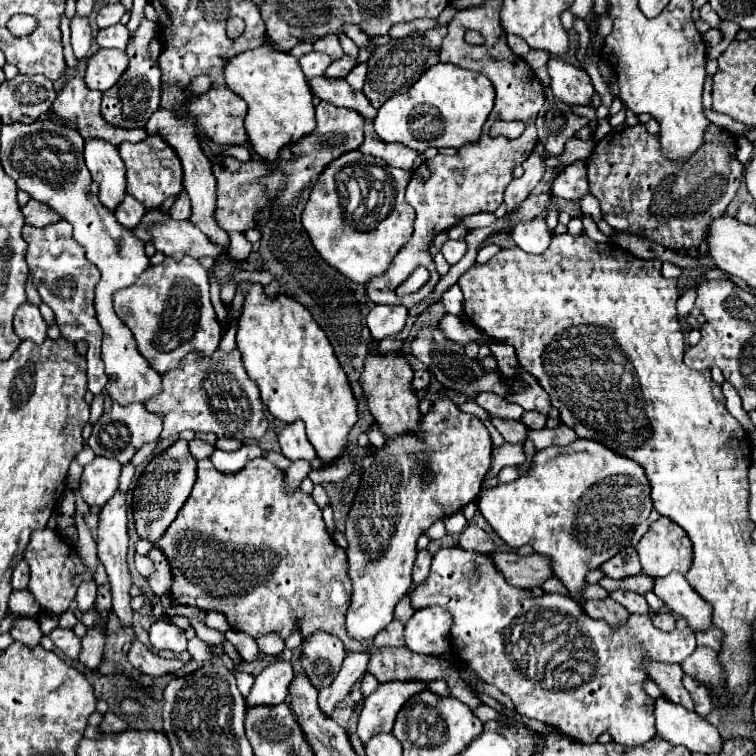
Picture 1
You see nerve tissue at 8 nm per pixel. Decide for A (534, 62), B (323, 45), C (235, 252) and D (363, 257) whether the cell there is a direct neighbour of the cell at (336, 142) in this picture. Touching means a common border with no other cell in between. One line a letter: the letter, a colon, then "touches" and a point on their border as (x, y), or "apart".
A: apart
B: apart
C: touches (236, 231)
D: touches (337, 158)

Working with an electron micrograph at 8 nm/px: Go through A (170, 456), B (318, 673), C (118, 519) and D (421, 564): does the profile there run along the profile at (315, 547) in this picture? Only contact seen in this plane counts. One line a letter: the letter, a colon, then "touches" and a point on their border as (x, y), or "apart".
A: touches (183, 503)
B: touches (329, 634)
C: apart
D: apart

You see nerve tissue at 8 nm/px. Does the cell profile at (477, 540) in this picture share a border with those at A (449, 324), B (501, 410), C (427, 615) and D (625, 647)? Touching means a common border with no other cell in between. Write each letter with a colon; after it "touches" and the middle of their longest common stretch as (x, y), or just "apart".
A: apart
B: apart
C: apart
D: touches (472, 550)

